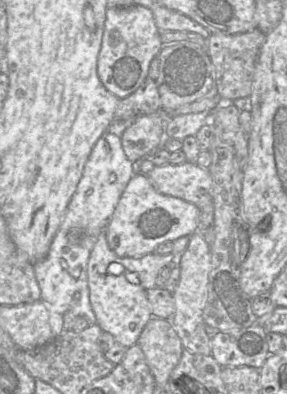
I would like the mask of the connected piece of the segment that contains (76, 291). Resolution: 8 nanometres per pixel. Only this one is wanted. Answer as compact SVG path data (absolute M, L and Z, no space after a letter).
M106 131L92 148L47 255L34 263L41 301L62 315L64 330L71 330L71 322L77 316L85 317L91 325L97 324L89 299L87 263L99 234L105 231L124 189L134 175L133 162L124 153L121 138Z

